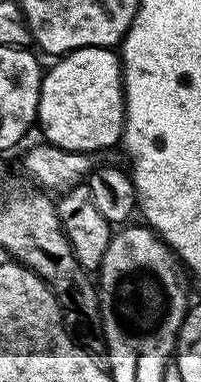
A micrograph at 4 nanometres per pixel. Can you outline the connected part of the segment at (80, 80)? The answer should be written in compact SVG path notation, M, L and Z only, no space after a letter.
M83 47L78 50L71 51L64 57L58 57L54 61L53 67L44 71L41 80L41 91L39 92L39 102L37 104L37 120L36 125L41 126L41 130L45 133L44 141L51 146L57 146L60 150L70 150L71 152L79 152L80 154L93 154L97 150L105 150L108 146L117 146L121 141L121 132L125 128L125 87L121 84L121 60L118 51L107 47Z

